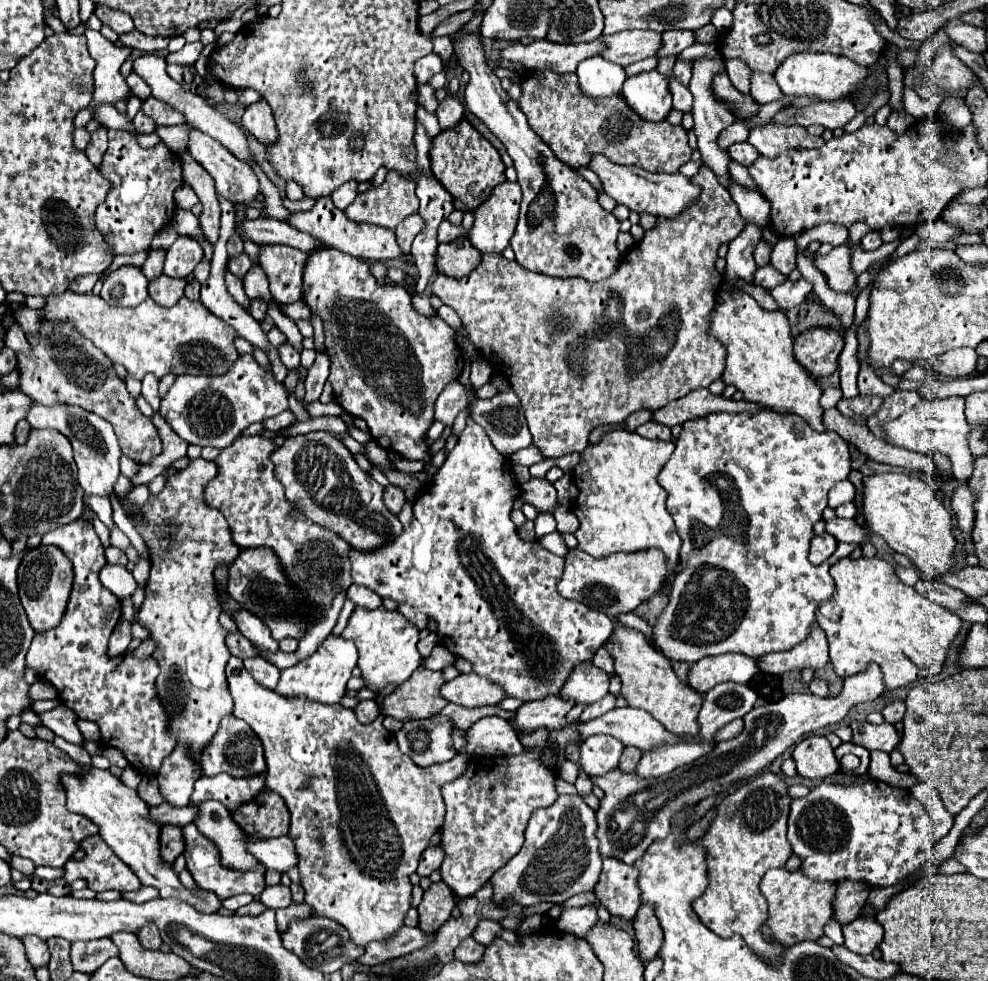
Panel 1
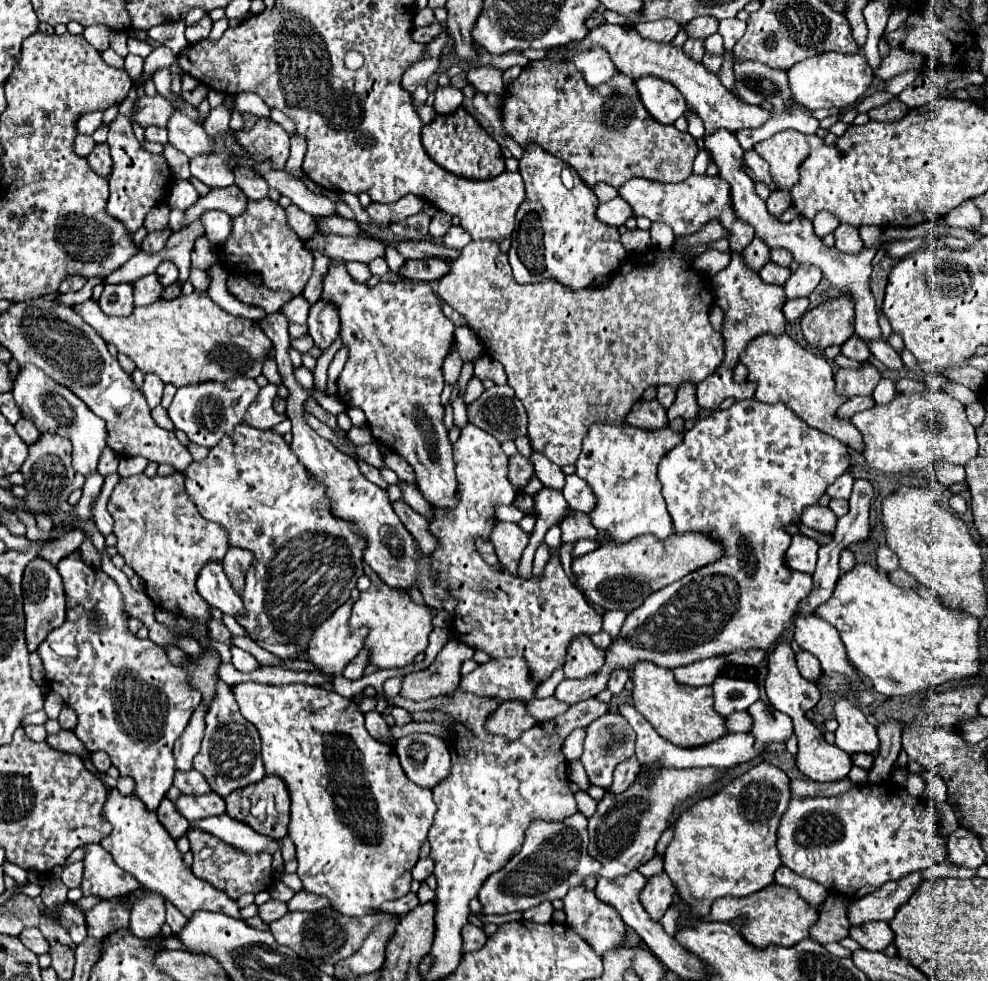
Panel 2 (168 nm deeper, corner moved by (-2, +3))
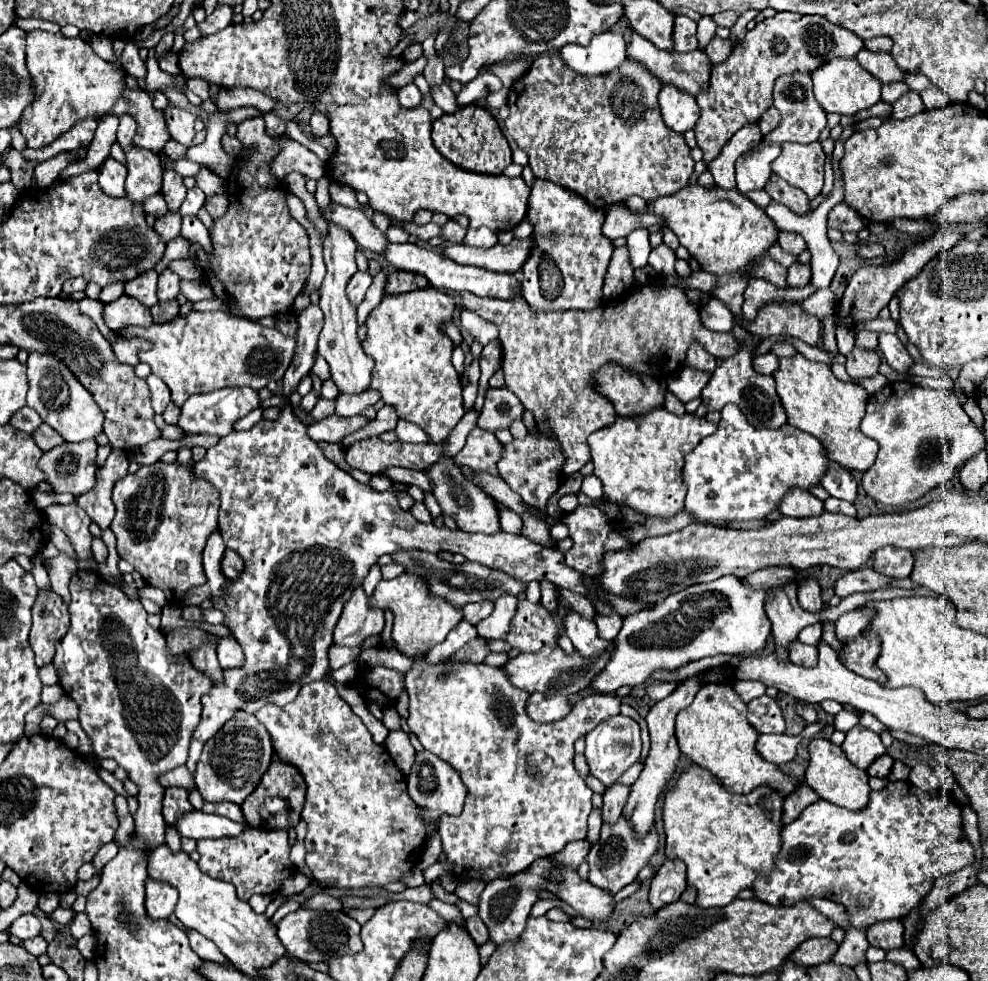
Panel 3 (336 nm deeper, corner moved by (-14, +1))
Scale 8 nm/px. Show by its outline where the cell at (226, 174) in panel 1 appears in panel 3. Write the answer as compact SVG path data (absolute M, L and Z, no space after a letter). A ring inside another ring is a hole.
M168 104L164 108L164 120L166 120L166 128L170 132L170 138L184 144L184 146L190 146L190 142L194 138L196 116L184 108Z

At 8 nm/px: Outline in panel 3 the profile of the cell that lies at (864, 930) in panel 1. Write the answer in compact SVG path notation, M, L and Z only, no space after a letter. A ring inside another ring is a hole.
M896 920L888 922L876 922L868 928L866 938L870 946L878 946L884 950L894 950L904 946L904 924Z

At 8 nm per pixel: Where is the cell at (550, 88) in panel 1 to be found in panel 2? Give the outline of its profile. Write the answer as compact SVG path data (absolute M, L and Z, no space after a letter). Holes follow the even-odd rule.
M536 60L524 66L522 74L506 88L506 100L502 104L504 130L524 148L528 142L540 144L548 154L564 160L572 166L584 182L594 186L596 182L608 182L614 188L624 184L632 176L642 176L658 182L682 182L692 174L692 162L698 154L698 146L688 132L680 132L674 126L662 126L640 104L640 98L630 90L632 78L616 74L608 84L600 88L588 88L580 72L572 62Z

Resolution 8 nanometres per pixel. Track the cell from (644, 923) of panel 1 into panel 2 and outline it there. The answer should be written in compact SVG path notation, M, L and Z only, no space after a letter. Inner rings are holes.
M668 874L648 878L648 884L640 892L640 902L652 920L660 922L660 918L666 914L672 904L674 890L674 882L668 878Z

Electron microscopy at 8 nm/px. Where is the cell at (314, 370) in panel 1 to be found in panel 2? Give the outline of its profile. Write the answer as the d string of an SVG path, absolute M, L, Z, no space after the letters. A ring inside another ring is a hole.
M318 300L310 308L308 316L308 332L314 338L316 348L320 348L322 352L328 350L338 338L338 330L340 330L340 318L336 308L330 302Z

